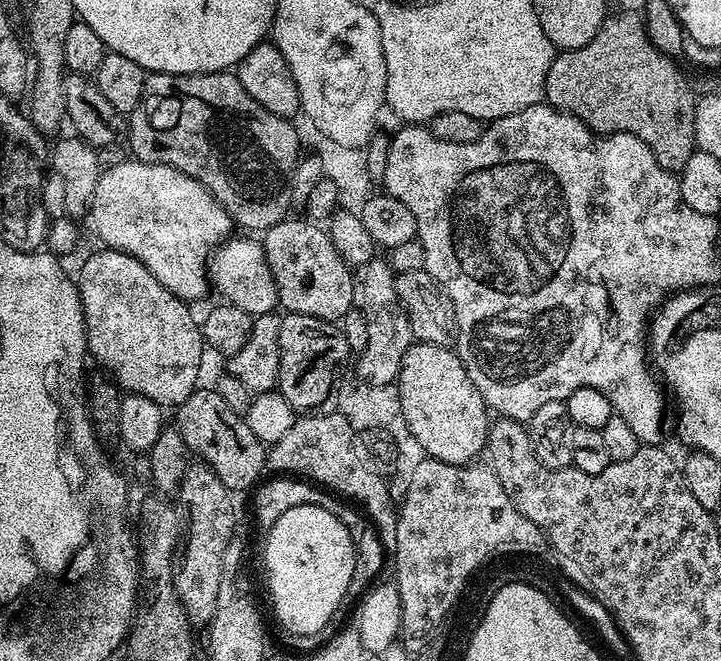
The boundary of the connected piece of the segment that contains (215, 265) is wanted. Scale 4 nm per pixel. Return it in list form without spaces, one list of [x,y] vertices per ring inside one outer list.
[[[247,235],[238,236],[225,240],[211,253],[209,265],[211,283],[215,291],[217,288],[224,295],[221,297],[227,303],[246,310],[253,318],[275,313],[280,303],[278,286],[274,282],[274,274],[270,274],[264,245],[259,239],[249,238]]]

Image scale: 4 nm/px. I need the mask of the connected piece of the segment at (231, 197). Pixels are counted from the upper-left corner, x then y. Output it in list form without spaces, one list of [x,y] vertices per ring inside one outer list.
[[[235,71],[195,72],[189,76],[175,76],[169,72],[154,72],[144,77],[144,93],[138,102],[138,106],[130,114],[127,143],[129,145],[132,144],[131,155],[135,159],[142,161],[144,164],[165,164],[171,168],[178,169],[178,171],[186,174],[190,178],[194,178],[228,211],[233,225],[240,227],[241,224],[242,227],[249,228],[249,230],[244,229],[249,233],[262,234],[270,226],[274,226],[278,222],[285,220],[292,208],[291,195],[284,194],[284,196],[280,196],[280,191],[283,188],[285,191],[286,181],[296,171],[297,163],[302,155],[300,136],[296,133],[296,128],[292,123],[293,121],[291,119],[270,114],[270,110],[266,110],[261,104],[254,102],[254,98],[250,98],[250,94],[246,94],[246,90],[236,76]]]

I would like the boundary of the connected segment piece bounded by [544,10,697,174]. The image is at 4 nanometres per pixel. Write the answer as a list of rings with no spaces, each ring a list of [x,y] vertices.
[[[636,10],[617,11],[615,20],[610,20],[604,29],[599,29],[598,34],[586,42],[586,46],[570,48],[553,55],[552,65],[546,74],[544,100],[560,112],[577,116],[593,132],[606,136],[625,132],[642,138],[642,142],[650,146],[654,158],[658,158],[665,170],[679,174],[686,162],[690,162],[693,152],[697,151],[696,135],[692,134],[694,115],[691,97],[675,68],[651,49],[651,35],[646,30],[641,30],[636,21],[639,13]]]

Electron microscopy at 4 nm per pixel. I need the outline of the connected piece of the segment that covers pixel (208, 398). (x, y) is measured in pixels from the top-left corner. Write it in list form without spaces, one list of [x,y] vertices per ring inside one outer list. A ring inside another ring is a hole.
[[[197,387],[190,398],[175,409],[174,424],[180,429],[189,453],[208,465],[233,493],[239,494],[243,488],[251,489],[265,475],[266,446],[254,438],[254,430],[250,430],[245,417],[234,414],[234,410],[230,410],[230,406],[226,406],[211,387],[204,387]]]

